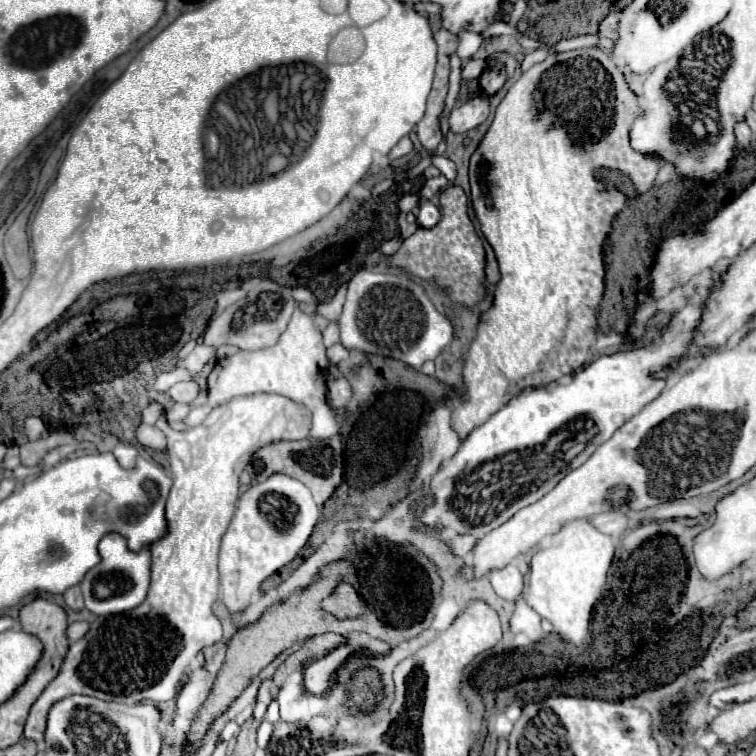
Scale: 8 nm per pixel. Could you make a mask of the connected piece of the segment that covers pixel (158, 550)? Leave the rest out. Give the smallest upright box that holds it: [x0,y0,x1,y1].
[24,393,312,743]

